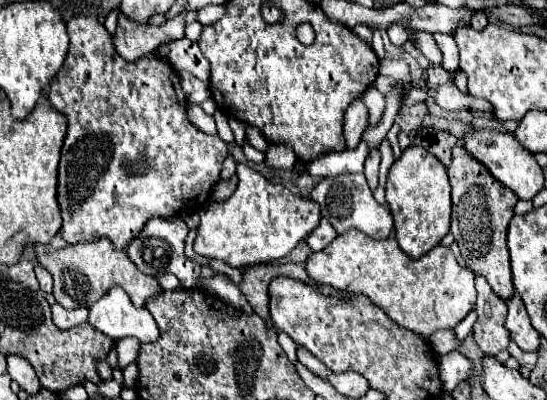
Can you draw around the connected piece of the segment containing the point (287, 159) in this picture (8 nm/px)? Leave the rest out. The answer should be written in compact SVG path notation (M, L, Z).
M272 145L266 149L266 165L278 169L292 169L296 163L296 155L288 145Z

